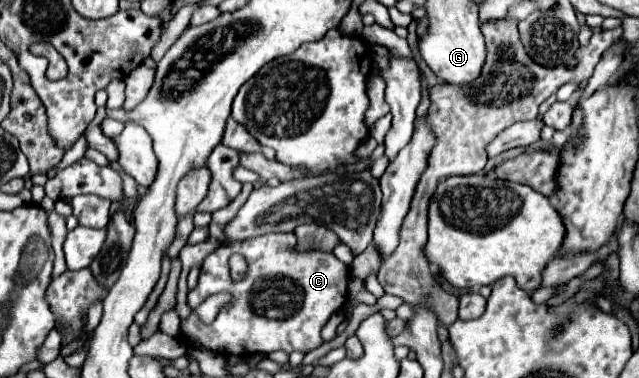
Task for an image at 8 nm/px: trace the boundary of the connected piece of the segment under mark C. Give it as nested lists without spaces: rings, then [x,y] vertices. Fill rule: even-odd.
[[[266,233],[246,241],[232,241],[210,253],[202,263],[196,289],[188,293],[188,307],[192,309],[192,313],[180,321],[182,339],[188,339],[194,345],[200,345],[220,355],[240,357],[252,353],[266,355],[278,349],[286,353],[308,353],[320,347],[324,343],[320,337],[322,327],[346,303],[350,269],[332,253],[296,253],[292,249],[296,244],[297,239],[293,233]],[[232,253],[244,255],[250,265],[250,273],[244,281],[230,279],[228,259]],[[220,291],[232,293],[234,301],[222,311],[222,315],[218,315],[210,325],[206,325],[200,321],[194,309],[206,297]]]

